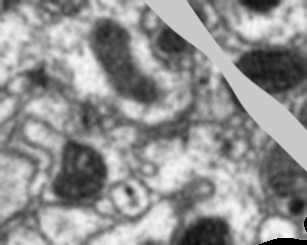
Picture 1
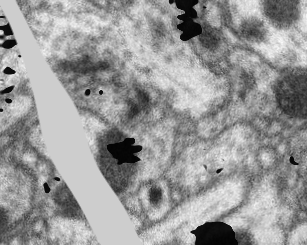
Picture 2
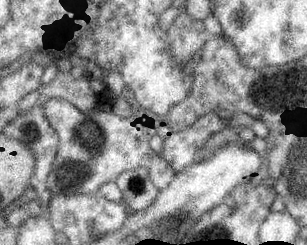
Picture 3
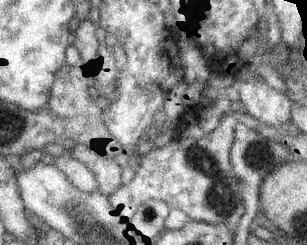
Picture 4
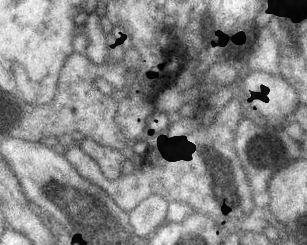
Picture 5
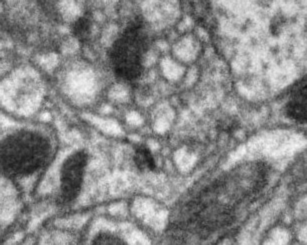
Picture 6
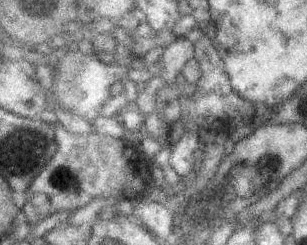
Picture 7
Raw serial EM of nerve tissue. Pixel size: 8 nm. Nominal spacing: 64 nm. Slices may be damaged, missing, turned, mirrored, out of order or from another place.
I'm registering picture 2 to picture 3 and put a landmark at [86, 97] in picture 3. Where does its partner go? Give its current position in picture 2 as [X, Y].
[115, 106]

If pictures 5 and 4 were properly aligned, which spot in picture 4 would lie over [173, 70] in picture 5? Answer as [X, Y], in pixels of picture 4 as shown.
[170, 78]

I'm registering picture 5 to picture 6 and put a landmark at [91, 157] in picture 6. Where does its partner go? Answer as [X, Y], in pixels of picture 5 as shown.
[203, 158]

